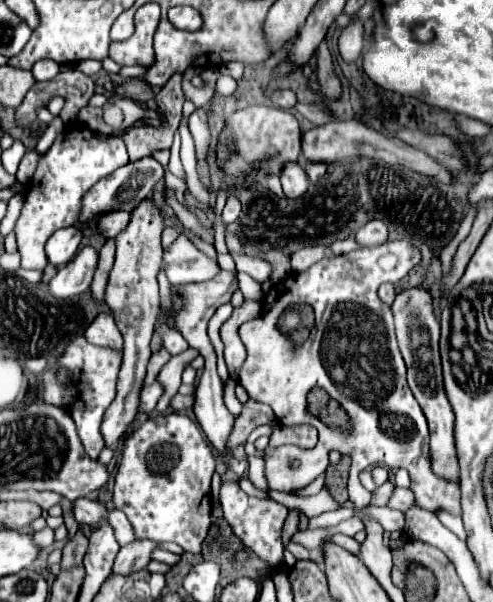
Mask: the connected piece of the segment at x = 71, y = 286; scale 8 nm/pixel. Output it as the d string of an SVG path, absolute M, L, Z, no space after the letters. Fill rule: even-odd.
M83 247L77 257L65 267L61 267L57 275L49 281L49 293L55 299L71 299L83 293L91 285L97 261L97 251L93 247Z

